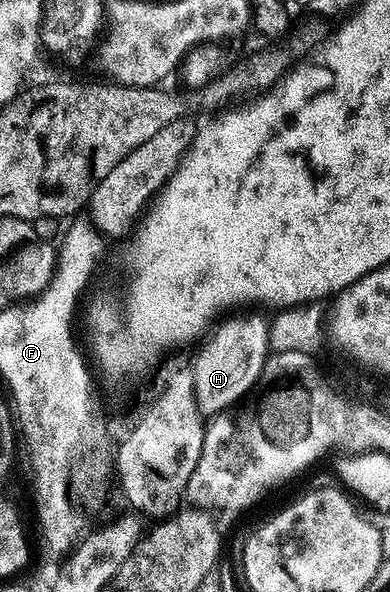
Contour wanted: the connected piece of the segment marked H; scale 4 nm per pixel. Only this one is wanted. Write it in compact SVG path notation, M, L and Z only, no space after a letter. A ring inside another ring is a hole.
M238 315L224 320L212 333L210 331L207 334L203 340L205 343L191 366L196 405L204 417L213 417L229 410L241 402L256 386L270 354L268 324L269 320L263 319L260 315Z

